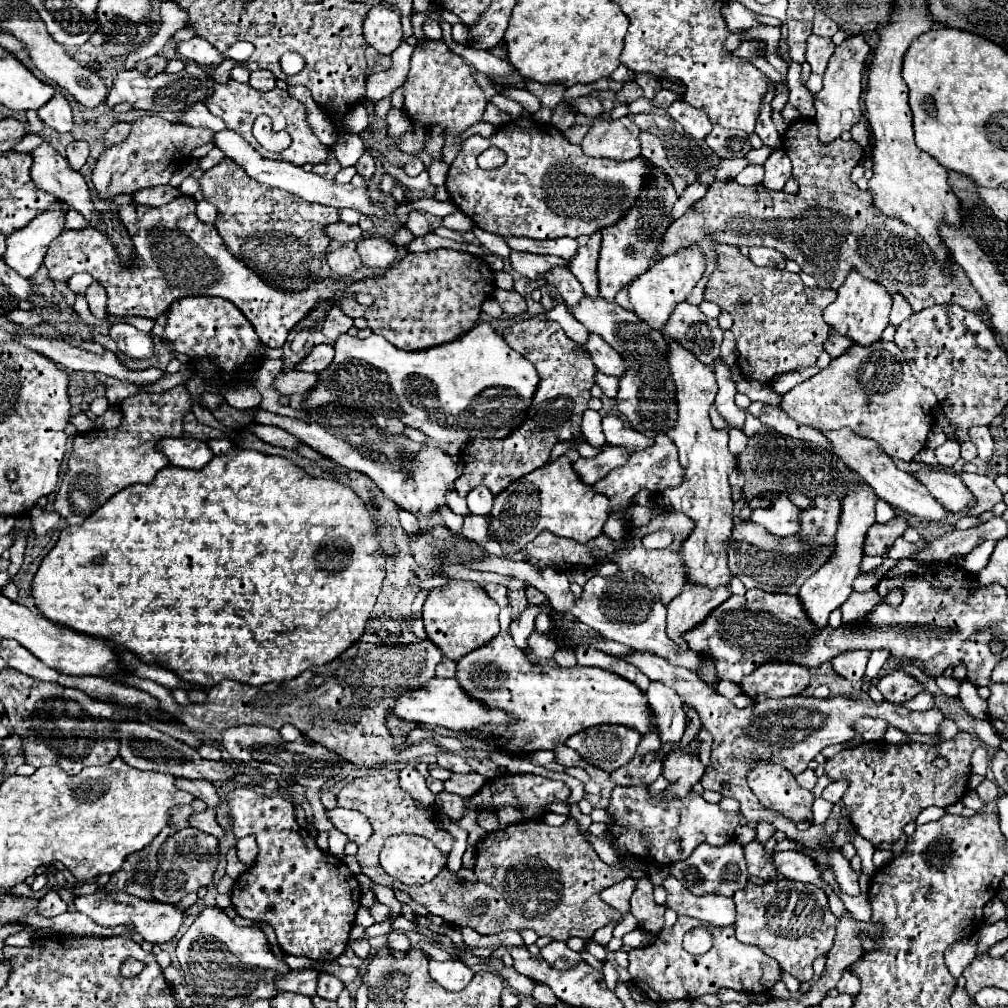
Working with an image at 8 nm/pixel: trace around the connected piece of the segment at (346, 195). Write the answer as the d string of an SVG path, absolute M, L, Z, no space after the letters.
M218 131L214 133L214 139L212 139L214 147L218 147L226 159L232 159L236 165L240 165L248 177L260 181L260 183L266 183L270 187L278 187L282 191L288 191L288 193L294 193L310 203L320 203L320 205L328 205L328 207L336 207L336 209L342 209L342 207L348 207L348 209L354 209L354 211L360 211L362 215L368 215L368 217L378 217L378 219L388 219L390 213L384 209L382 203L374 203L370 197L368 197L368 189L364 187L354 187L352 183L338 183L338 181L328 181L316 173L306 173L300 165L294 165L294 163L286 163L286 161L276 161L276 159L266 159L262 157L256 149L252 149L250 143L246 143L238 133L234 131Z

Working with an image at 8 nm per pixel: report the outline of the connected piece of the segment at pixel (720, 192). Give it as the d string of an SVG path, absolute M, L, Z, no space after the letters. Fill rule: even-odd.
M798 119L796 123L792 123L784 133L782 141L784 141L784 151L794 163L794 179L800 187L796 195L786 195L784 191L768 191L762 185L742 187L736 181L716 181L710 185L706 197L700 199L694 205L694 209L688 209L662 235L662 241L656 249L658 257L678 253L678 249L688 249L692 243L698 245L706 257L708 269L692 289L692 295L686 299L686 303L690 305L702 303L704 285L708 281L706 275L710 277L714 271L714 241L716 241L734 247L754 247L754 245L772 247L780 251L786 259L796 261L804 273L816 279L818 287L838 289L844 283L846 273L850 273L850 269L858 269L862 277L870 281L878 281L892 297L902 295L912 305L912 311L922 311L926 307L942 305L942 303L958 303L966 311L982 313L986 319L990 319L990 313L986 313L986 305L982 305L980 293L970 285L966 273L962 273L954 261L952 261L952 273L950 275L944 273L944 269L934 261L934 255L930 253L930 247L922 241L922 237L918 237L918 233L914 233L914 229L910 229L908 225L902 225L902 221L894 221L894 217L886 217L884 213L878 213L878 209L874 209L870 193L860 191L858 185L850 179L852 169L862 159L862 147L856 141L838 139L832 141L830 145L822 145L818 141L818 127L814 125L814 121L808 119Z

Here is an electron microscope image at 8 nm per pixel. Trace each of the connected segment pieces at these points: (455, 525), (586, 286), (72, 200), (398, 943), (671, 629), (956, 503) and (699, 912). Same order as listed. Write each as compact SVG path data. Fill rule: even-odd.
M442 511L442 521L446 527L452 527L452 531L456 535L462 535L462 525L464 525L464 519L460 515L454 515L452 511Z
M594 233L586 245L578 247L578 253L570 261L572 275L580 281L584 293L590 297L598 297L596 261L600 253L600 243L602 243L602 235Z
M48 143L38 145L32 153L32 181L42 189L52 193L56 199L64 199L72 209L82 213L90 223L100 225L102 217L94 209L94 201L84 177L70 169L68 161Z
M390 931L390 935L388 935L388 947L396 949L396 951L408 951L412 945L410 945L410 941L408 941L408 937L404 933Z
M686 585L682 593L668 603L668 625L666 635L682 649L690 649L686 641L682 641L682 633L700 625L712 609L716 609L722 601L732 595L730 587L704 589L702 585Z
M922 465L912 473L912 477L916 477L916 481L920 481L928 489L928 493L952 513L964 511L972 501L972 493L962 483L962 479L948 469L934 471L928 469L928 465Z
M668 875L662 881L668 893L668 907L678 915L688 915L712 925L730 925L736 917L736 907L732 897L696 897L692 895L676 877Z

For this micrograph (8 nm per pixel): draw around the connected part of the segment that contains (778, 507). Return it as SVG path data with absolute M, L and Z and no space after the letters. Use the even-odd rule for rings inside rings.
M778 495L772 499L768 509L752 511L750 521L764 525L772 535L790 537L798 533L800 509L788 499L788 495Z

